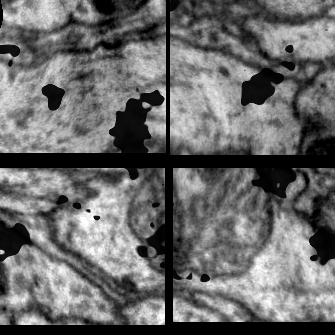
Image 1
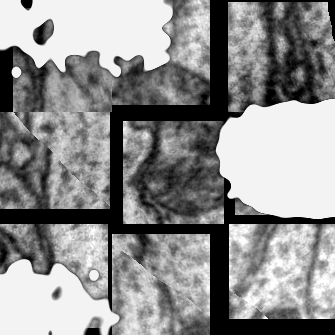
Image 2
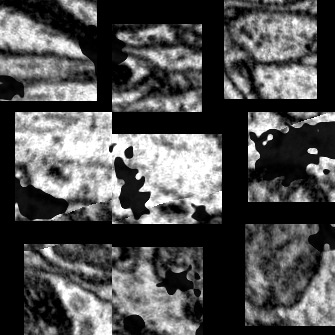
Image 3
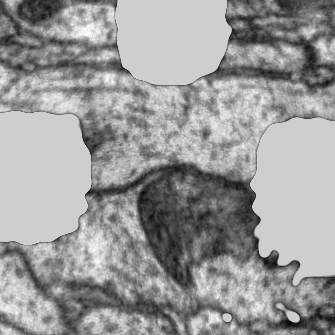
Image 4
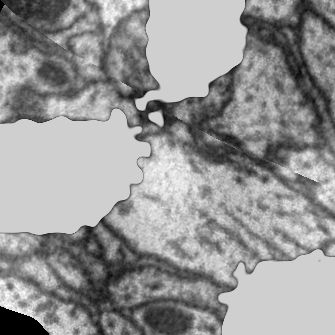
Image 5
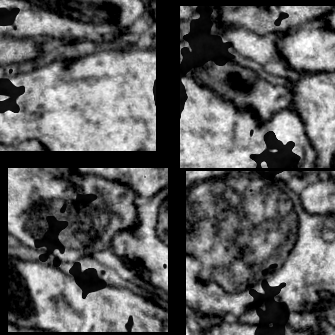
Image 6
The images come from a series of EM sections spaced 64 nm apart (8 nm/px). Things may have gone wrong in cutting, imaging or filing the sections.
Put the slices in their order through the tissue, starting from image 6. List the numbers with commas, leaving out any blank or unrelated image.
6, 3, 1, 5, 2, 4

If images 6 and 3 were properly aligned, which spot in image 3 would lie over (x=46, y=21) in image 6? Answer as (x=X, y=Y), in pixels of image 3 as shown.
(x=51, y=39)

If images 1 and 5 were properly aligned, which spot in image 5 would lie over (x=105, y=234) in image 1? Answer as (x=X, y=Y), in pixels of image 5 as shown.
(x=257, y=94)

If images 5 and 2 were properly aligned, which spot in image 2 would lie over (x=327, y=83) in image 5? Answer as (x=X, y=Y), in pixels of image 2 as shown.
(x=269, y=255)

